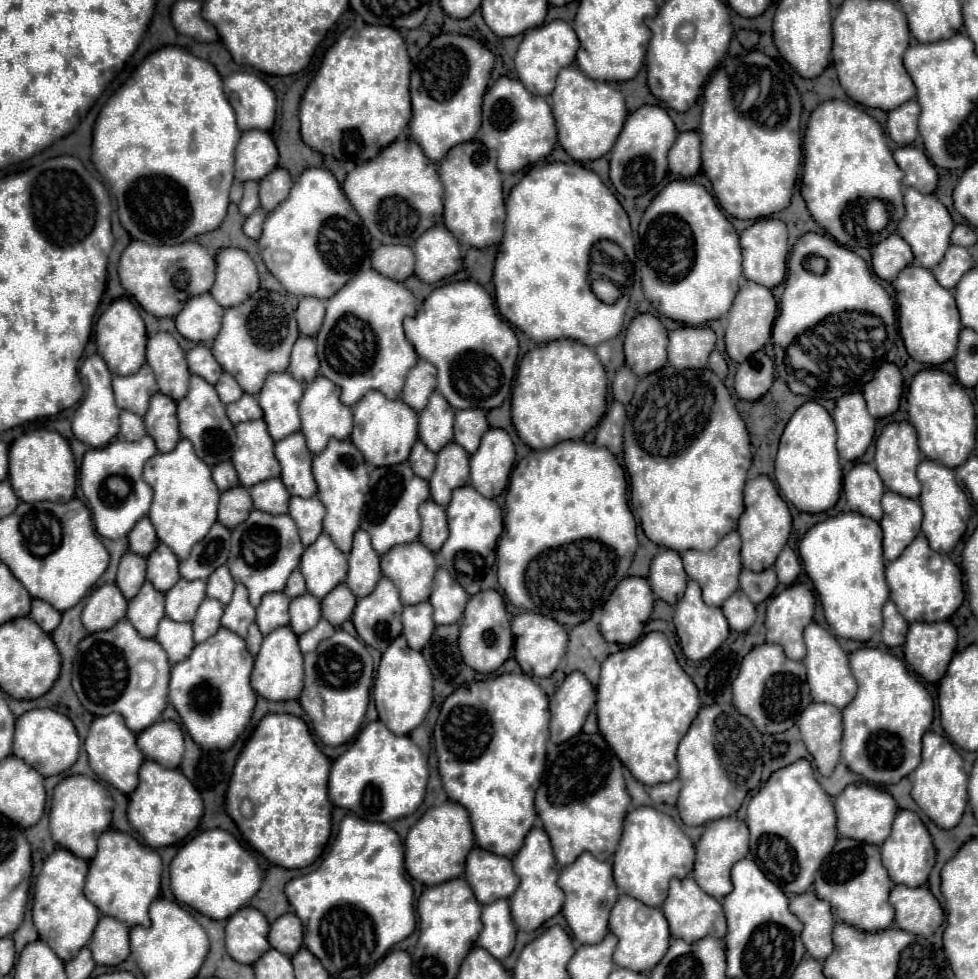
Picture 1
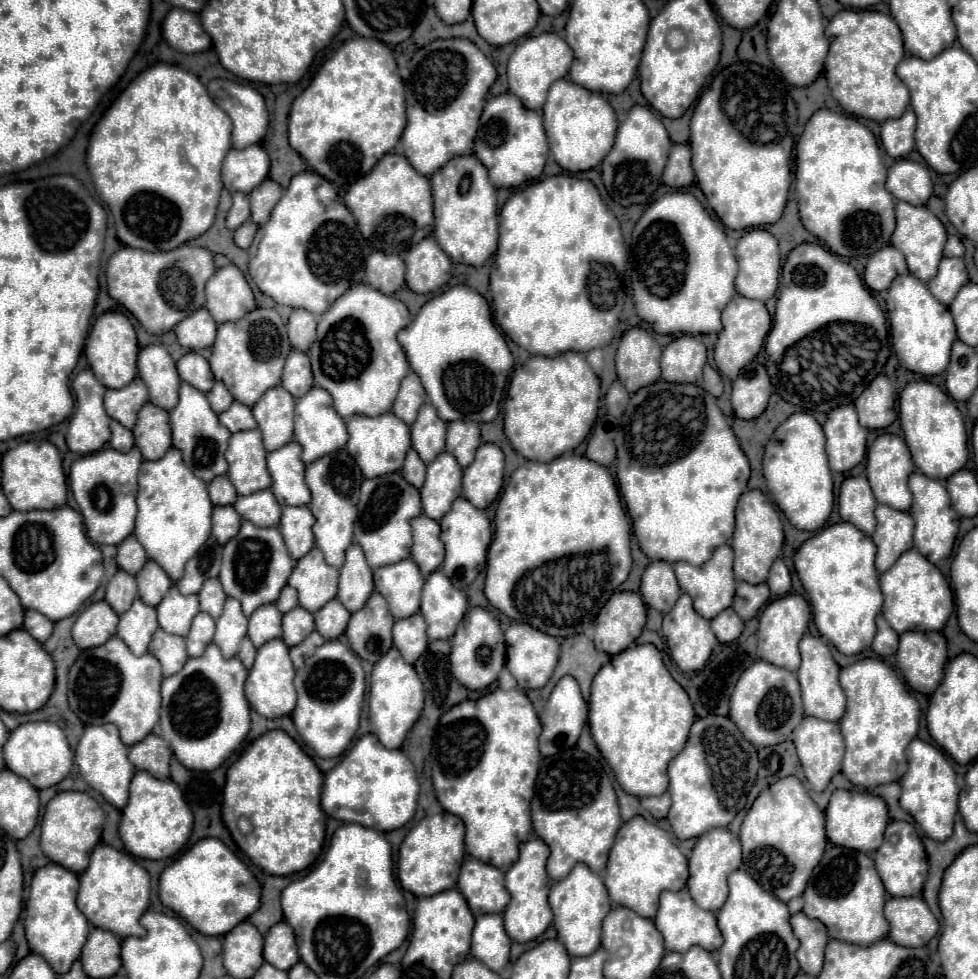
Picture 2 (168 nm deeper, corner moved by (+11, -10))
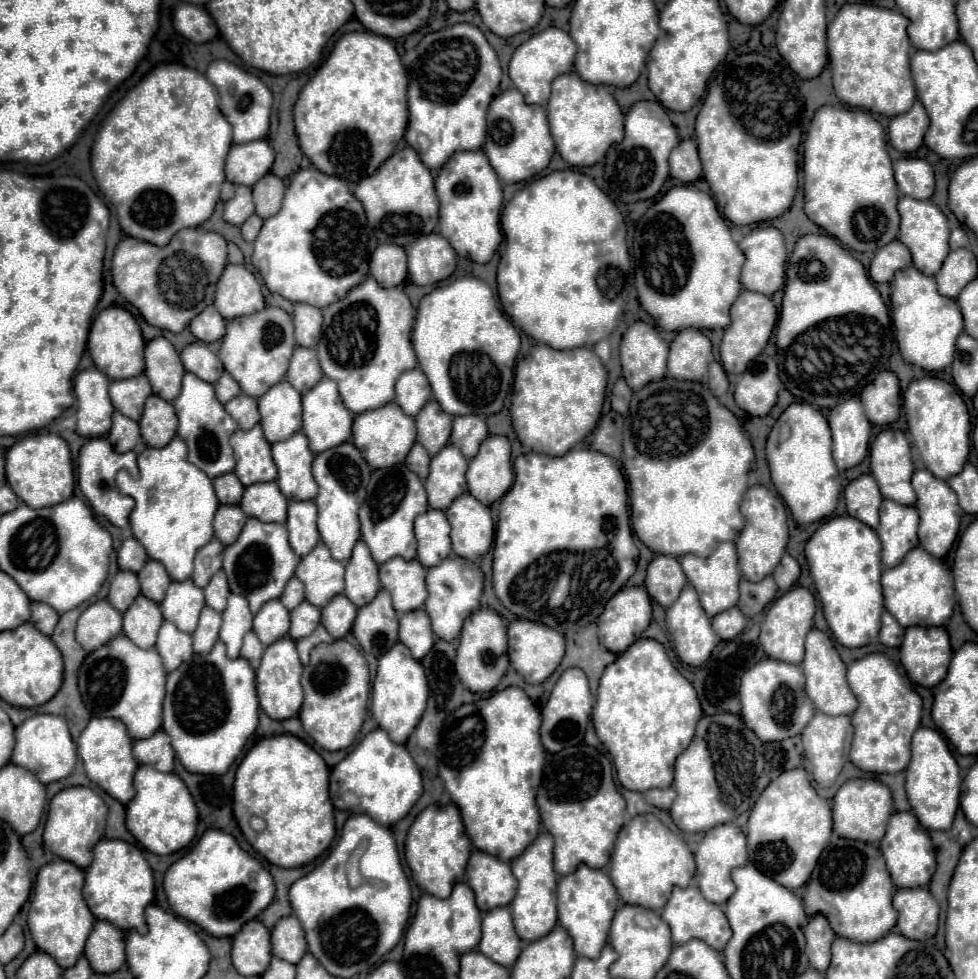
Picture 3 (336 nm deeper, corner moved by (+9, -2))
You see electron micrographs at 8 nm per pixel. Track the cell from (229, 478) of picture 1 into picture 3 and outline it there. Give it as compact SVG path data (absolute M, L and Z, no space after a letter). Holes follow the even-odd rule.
M226 473L220 475L218 479L214 479L214 491L220 503L238 503L238 499L242 499L242 483L234 473Z

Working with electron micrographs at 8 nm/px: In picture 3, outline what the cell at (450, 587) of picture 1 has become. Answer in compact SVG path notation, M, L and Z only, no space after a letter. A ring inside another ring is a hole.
M450 557L444 559L438 567L430 567L426 573L426 589L428 599L424 603L426 613L432 621L432 631L446 641L458 639L458 631L462 631L462 623L470 611L476 611L480 607L482 597L482 571L476 563L466 563L466 559Z

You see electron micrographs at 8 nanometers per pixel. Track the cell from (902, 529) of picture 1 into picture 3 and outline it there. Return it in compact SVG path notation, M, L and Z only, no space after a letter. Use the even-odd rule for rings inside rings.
M884 499L880 511L880 525L876 529L882 541L882 565L894 567L904 555L918 545L918 511L916 507L898 505Z

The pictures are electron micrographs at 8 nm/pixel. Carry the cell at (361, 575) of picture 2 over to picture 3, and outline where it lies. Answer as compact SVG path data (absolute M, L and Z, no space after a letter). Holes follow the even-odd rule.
M358 541L354 545L350 561L346 561L346 587L344 587L344 595L356 607L362 607L362 605L370 603L370 599L374 599L374 595L378 591L380 591L378 563L374 563L366 543Z

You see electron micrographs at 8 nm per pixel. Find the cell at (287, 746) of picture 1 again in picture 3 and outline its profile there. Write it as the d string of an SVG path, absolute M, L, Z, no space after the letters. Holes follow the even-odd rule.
M282 733L260 739L242 759L234 779L234 817L246 841L272 865L290 869L320 857L332 843L334 807L328 795L330 767L302 739Z

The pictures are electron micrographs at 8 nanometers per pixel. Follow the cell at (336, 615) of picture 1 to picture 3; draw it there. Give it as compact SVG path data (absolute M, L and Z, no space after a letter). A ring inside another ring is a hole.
M336 595L326 607L322 607L322 625L334 639L340 639L350 631L356 611L358 607L354 607L350 599L346 599L344 595Z

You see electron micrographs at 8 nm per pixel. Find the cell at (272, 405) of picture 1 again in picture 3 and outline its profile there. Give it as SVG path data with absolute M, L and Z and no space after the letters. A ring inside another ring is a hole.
M286 381L276 383L258 399L258 411L268 443L286 441L302 427L300 393Z

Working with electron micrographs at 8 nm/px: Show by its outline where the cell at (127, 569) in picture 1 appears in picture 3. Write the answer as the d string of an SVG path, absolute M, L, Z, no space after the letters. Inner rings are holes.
M118 571L116 577L110 581L108 601L118 611L126 611L126 607L130 607L130 603L138 595L140 595L140 587L138 587L138 577L134 571Z

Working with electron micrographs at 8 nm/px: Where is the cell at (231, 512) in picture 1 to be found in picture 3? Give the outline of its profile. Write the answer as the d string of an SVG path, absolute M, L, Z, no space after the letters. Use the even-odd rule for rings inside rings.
M220 505L214 517L214 531L216 537L222 539L222 545L234 543L238 539L238 531L242 531L242 523L246 523L246 515L238 505Z

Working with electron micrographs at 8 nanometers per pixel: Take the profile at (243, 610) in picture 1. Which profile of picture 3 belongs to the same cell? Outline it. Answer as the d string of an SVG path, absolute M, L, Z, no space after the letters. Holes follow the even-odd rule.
M230 593L228 605L222 611L222 627L220 627L220 639L228 647L230 659L236 659L240 655L242 637L252 629L252 613L248 609L246 599L242 595Z

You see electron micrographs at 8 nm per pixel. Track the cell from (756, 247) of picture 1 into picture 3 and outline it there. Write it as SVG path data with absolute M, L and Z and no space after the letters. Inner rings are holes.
M756 227L742 241L740 249L746 255L742 267L742 287L772 295L784 285L786 247L784 237L776 227Z

